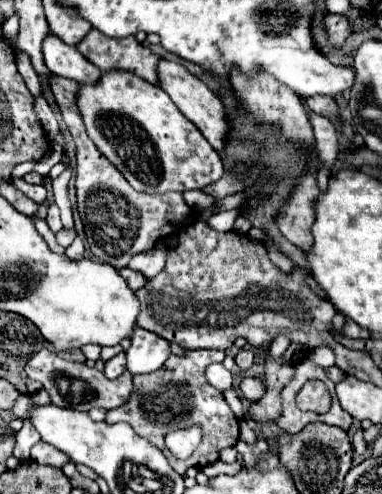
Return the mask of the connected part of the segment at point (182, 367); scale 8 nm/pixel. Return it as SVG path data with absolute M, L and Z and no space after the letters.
M183 350L181 356L171 354L161 370L141 374L141 376L133 376L135 390L133 390L129 402L125 406L109 410L105 422L109 422L109 424L127 422L127 424L131 424L131 428L139 436L147 438L157 448L163 446L163 436L169 430L181 428L189 422L199 422L203 426L203 442L193 452L193 456L187 458L187 460L175 460L169 454L165 458L175 468L175 472L181 474L181 476L185 476L185 470L189 466L201 468L201 466L213 464L215 460L219 460L219 452L223 448L235 446L237 440L239 440L237 416L233 414L229 404L225 402L223 394L219 390L215 390L211 384L207 384L205 376L203 376L203 372L209 364L223 362L223 358L225 358L223 350Z

